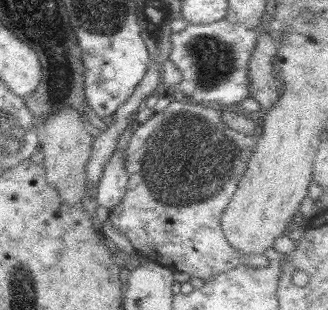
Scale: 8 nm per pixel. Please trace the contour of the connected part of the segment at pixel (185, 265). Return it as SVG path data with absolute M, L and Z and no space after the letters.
M170 101L162 112L137 124L131 141L124 150L128 186L123 202L110 211L108 222L123 232L138 253L167 268L209 280L212 276L238 266L259 268L267 266L269 259L263 254L242 255L225 238L221 216L231 202L237 182L246 171L248 160L256 147L256 139L241 134L223 122L221 111L206 104Z

